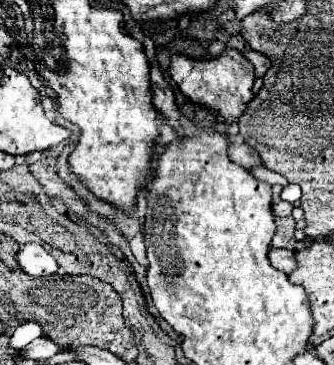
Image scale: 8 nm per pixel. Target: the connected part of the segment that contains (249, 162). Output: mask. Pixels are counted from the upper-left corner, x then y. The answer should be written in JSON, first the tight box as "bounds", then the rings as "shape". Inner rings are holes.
{"bounds":[230,144,262,170],"shape":[[[232,144],[230,158],[232,158],[232,162],[236,162],[238,166],[242,166],[246,170],[252,170],[252,168],[262,164],[260,156],[256,154],[256,150],[250,144]]]}

